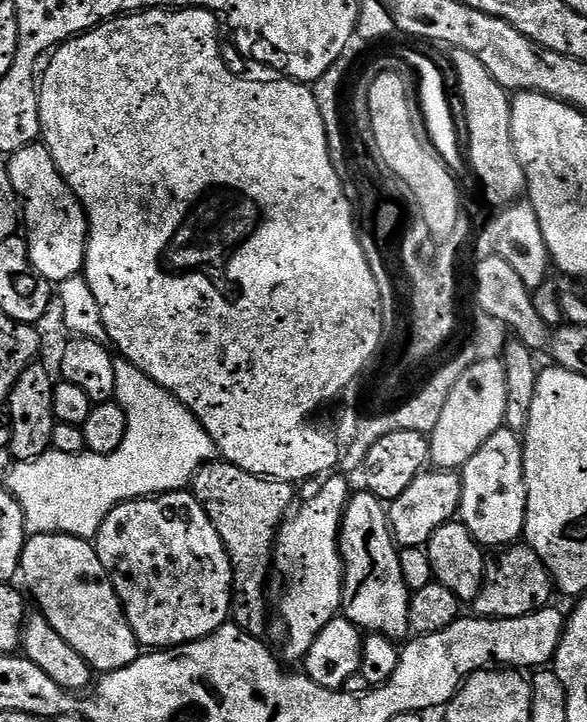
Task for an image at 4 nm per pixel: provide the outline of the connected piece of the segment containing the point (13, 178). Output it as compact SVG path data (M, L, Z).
M37 142L11 153L7 161L10 182L22 213L22 232L38 274L56 286L66 278L81 275L88 249L88 219L80 199L62 178L54 158L43 143Z

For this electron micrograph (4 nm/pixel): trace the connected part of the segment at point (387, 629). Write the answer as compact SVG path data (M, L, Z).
M360 490L357 496L355 493L348 501L348 509L344 512L344 521L340 524L340 558L344 561L343 619L356 625L365 633L389 636L391 640L397 642L403 641L410 632L412 618L410 593L406 586L406 578L402 576L400 548L395 538L392 537L392 527L388 521L388 509L385 501L377 498L370 491Z

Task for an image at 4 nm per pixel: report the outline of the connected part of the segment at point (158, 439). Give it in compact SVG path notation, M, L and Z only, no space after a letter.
M123 358L116 360L115 399L124 408L126 414L126 438L122 446L105 456L90 451L83 454L62 454L55 450L42 453L37 460L21 460L13 463L8 472L6 487L15 498L24 515L25 529L33 536L60 532L64 536L78 536L81 540L91 541L98 534L102 522L118 504L127 500L143 500L149 496L162 496L165 492L178 492L191 485L196 471L209 463L217 455L210 434L194 418L194 414L185 404L178 402L165 388L158 386L138 366Z

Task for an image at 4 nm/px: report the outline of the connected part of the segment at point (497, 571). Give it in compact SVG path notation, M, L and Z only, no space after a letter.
M517 542L493 556L496 557L487 561L484 570L484 588L474 601L475 615L489 616L492 620L522 618L539 608L549 607L551 600L548 599L554 596L552 575L534 549L529 548L527 543Z

